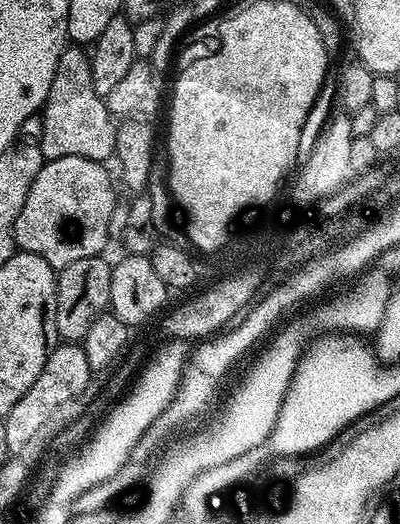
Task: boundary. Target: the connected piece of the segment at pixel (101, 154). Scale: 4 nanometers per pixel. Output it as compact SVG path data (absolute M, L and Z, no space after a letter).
M65 46L60 54L50 93L42 108L42 118L44 128L40 152L44 154L45 160L86 157L95 163L104 163L115 156L118 123L109 115L107 102L94 89L92 60L83 46Z

